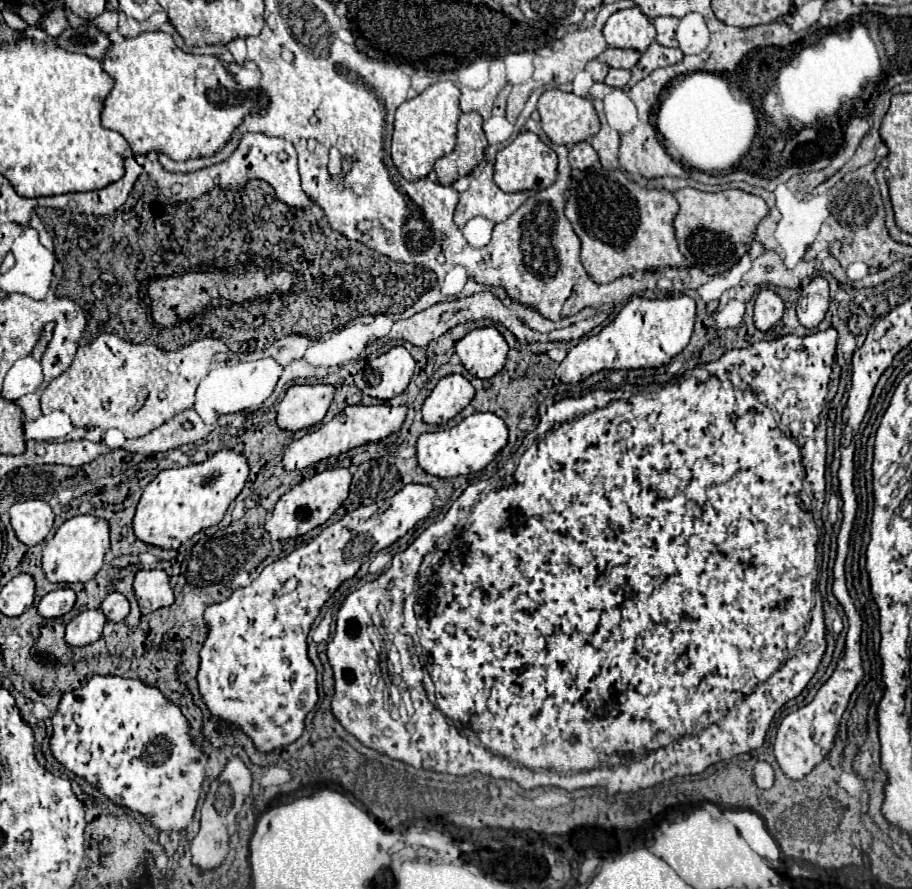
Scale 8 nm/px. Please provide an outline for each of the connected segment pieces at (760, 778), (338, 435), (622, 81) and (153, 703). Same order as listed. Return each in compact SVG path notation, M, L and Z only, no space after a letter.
M758 762L754 766L754 780L758 784L758 788L772 788L774 784L774 770L768 762Z
M378 404L378 406L346 406L338 416L334 416L330 422L326 422L322 428L302 436L300 440L294 440L288 450L284 452L282 464L284 470L302 470L310 464L316 464L324 458L330 456L338 456L342 452L348 452L356 446L368 444L368 442L378 442L386 436L390 436L392 432L396 432L404 418L406 418L408 408L406 406L390 406L390 404Z
M612 68L612 70L608 72L604 84L612 86L612 88L624 88L624 86L628 84L628 80L630 80L630 72L628 72L628 70L614 70L614 68Z
M94 676L86 686L62 694L60 704L58 704L58 710L56 710L56 714L52 716L50 750L52 750L54 758L56 758L62 766L66 766L66 768L68 768L70 772L74 772L76 776L82 776L88 784L96 786L106 798L112 800L112 804L124 806L124 808L128 808L128 810L132 810L132 812L144 814L144 816L148 818L148 822L150 822L156 830L162 830L162 832L184 832L184 830L192 824L194 808L196 808L196 802L198 802L198 796L200 796L200 790L202 790L202 782L204 782L206 756L204 756L204 752L194 744L194 740L190 738L190 734L188 734L188 722L186 722L186 718L182 716L180 708L178 708L176 704L170 704L170 702L162 696L162 692L160 692L158 688L146 686L146 684L142 684L140 680L136 680L136 678Z

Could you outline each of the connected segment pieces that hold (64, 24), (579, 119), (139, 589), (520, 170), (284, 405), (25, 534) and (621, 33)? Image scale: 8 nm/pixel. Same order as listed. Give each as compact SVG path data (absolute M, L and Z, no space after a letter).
M54 8L50 14L44 16L44 20L46 20L46 32L50 36L58 36L64 28L68 28L68 20L62 8Z
M546 90L538 100L538 112L540 112L542 130L548 134L552 144L564 144L564 146L578 144L578 142L592 138L600 130L600 120L598 120L594 106L592 106L592 100L580 98L572 92Z
M140 570L134 578L134 594L142 614L150 614L174 602L172 586L164 570Z
M520 132L504 150L496 156L496 174L494 180L504 192L522 192L522 190L544 190L556 182L558 174L558 156L546 146L534 132Z
M316 384L316 386L290 386L286 396L276 404L276 422L282 430L302 430L310 428L328 412L328 406L334 396L334 386Z
M26 500L16 502L10 508L10 522L16 538L26 546L40 544L54 524L54 514L48 502L44 500Z
M628 8L618 10L608 18L604 38L610 48L632 48L644 52L656 40L656 30L638 8Z

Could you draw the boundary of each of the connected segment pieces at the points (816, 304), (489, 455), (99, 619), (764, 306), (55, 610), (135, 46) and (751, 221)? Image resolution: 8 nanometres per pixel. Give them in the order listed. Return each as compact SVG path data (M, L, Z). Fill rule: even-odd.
M822 276L810 280L810 284L802 288L798 308L796 308L800 324L804 328L816 328L824 320L828 304L830 304L828 282Z
M480 412L464 418L460 424L436 432L422 434L418 438L418 464L424 472L438 476L438 478L454 478L460 474L480 472L484 470L494 456L506 446L508 442L508 428L502 418L492 412Z
M86 610L66 624L66 642L70 646L86 646L100 638L106 616L102 610Z
M760 290L754 304L754 326L760 332L766 332L776 322L780 322L784 314L784 302L772 290Z
M60 588L46 594L38 604L38 614L42 618L60 618L72 610L76 594L70 588Z
M144 32L112 44L104 70L114 78L114 88L104 102L102 126L120 132L134 154L158 152L176 162L214 156L222 150L246 114L264 114L268 100L258 88L244 90L216 56L182 52L170 34Z
M682 188L674 192L674 198L680 204L680 212L674 218L680 252L688 260L688 266L698 266L706 274L722 274L738 264L740 258L750 250L756 226L770 212L760 196L734 188L720 190L716 194Z

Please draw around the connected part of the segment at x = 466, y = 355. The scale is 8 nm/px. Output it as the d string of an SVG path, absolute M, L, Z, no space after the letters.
M494 326L476 328L456 342L456 354L472 376L484 380L504 368L508 344Z

